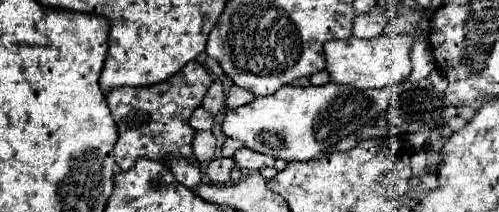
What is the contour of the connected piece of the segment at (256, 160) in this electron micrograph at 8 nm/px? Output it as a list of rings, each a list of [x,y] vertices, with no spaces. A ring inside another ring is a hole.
[[[243,147],[243,149],[239,149],[235,153],[235,161],[237,161],[237,165],[241,169],[249,169],[249,171],[259,171],[261,167],[273,167],[273,163],[275,163],[273,157],[261,155],[261,153],[251,151],[247,147]]]

